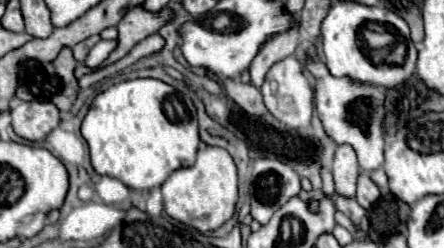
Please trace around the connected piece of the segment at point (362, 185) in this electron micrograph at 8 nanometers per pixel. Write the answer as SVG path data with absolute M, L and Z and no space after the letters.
M360 173L360 177L358 177L358 187L356 187L356 201L358 201L364 209L370 209L370 205L372 205L374 201L378 201L378 197L380 197L380 191L378 191L376 183L374 183L368 175Z

